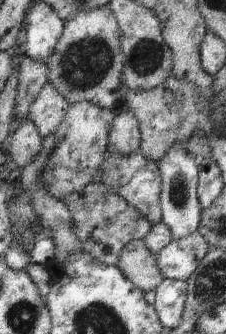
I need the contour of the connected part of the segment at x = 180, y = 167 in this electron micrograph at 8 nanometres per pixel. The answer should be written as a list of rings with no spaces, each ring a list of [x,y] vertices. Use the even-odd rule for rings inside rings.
[[[177,146],[165,153],[158,165],[162,180],[160,190],[162,221],[169,227],[174,239],[184,239],[198,230],[203,209],[196,193],[198,185],[196,159],[183,147]]]

